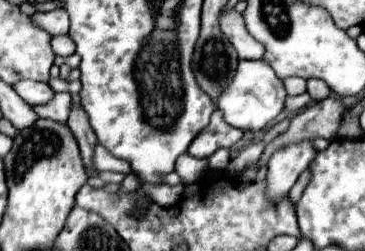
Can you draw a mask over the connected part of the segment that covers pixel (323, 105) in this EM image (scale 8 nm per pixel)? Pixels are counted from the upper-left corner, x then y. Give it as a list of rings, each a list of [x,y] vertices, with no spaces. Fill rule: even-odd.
[[[331,95],[329,99],[325,99],[321,103],[313,103],[313,105],[305,107],[291,119],[289,129],[265,147],[265,151],[259,157],[259,161],[255,163],[255,167],[261,169],[263,165],[267,165],[269,157],[277,149],[283,149],[287,145],[301,143],[301,141],[313,141],[317,137],[335,139],[343,113],[345,113],[345,107],[341,105],[341,101],[335,95]]]

